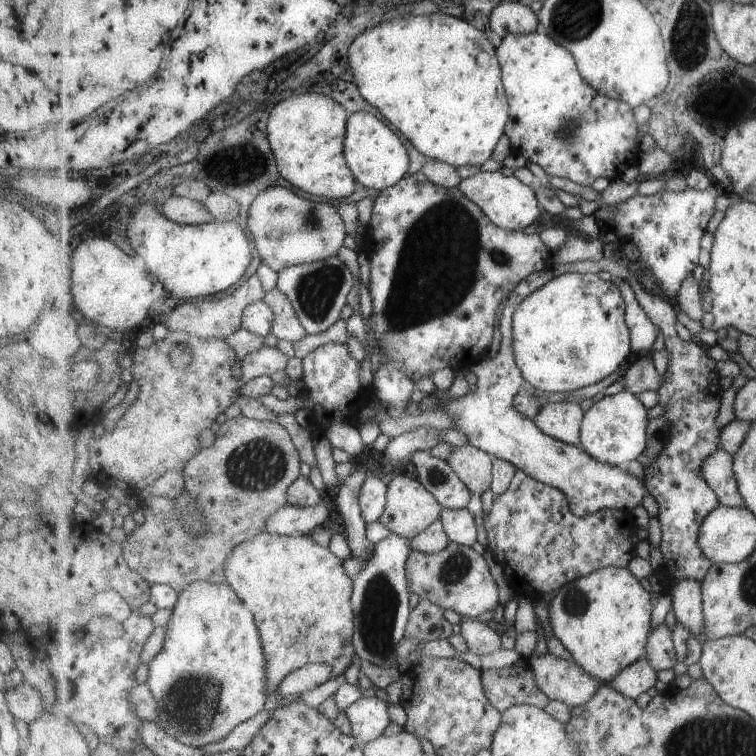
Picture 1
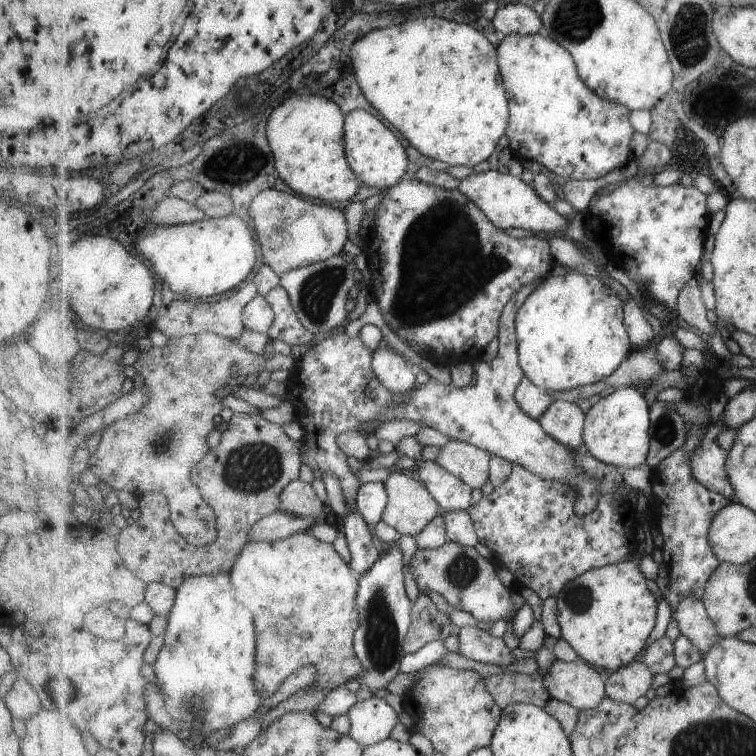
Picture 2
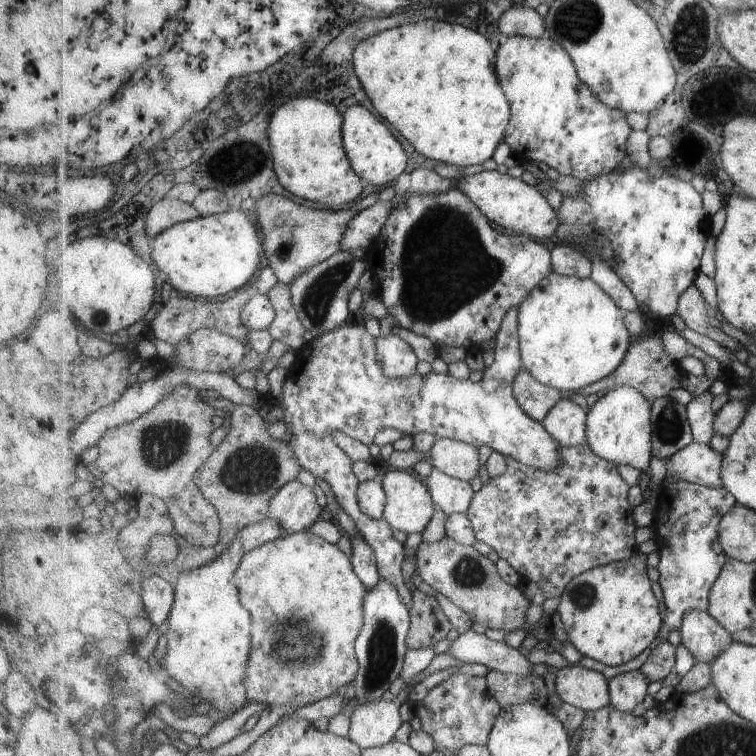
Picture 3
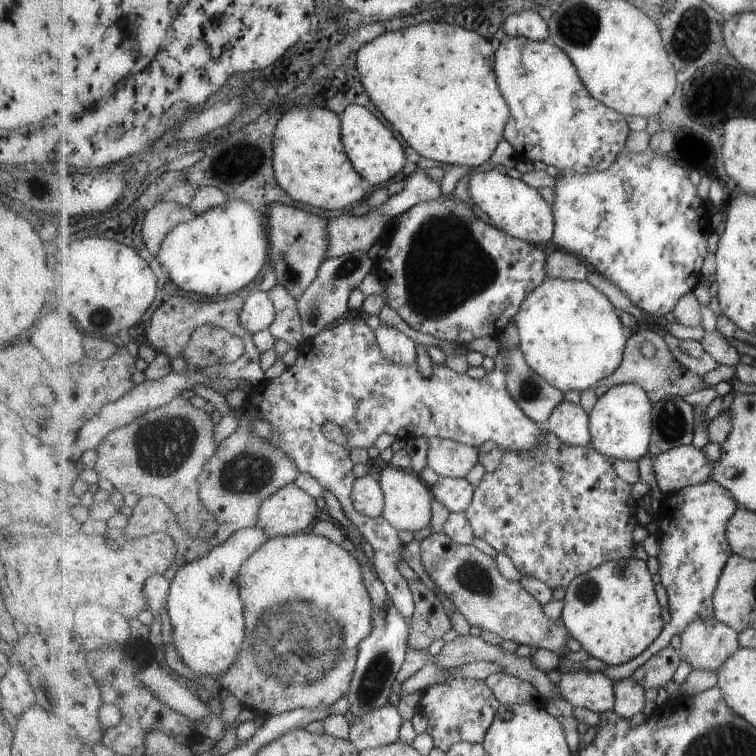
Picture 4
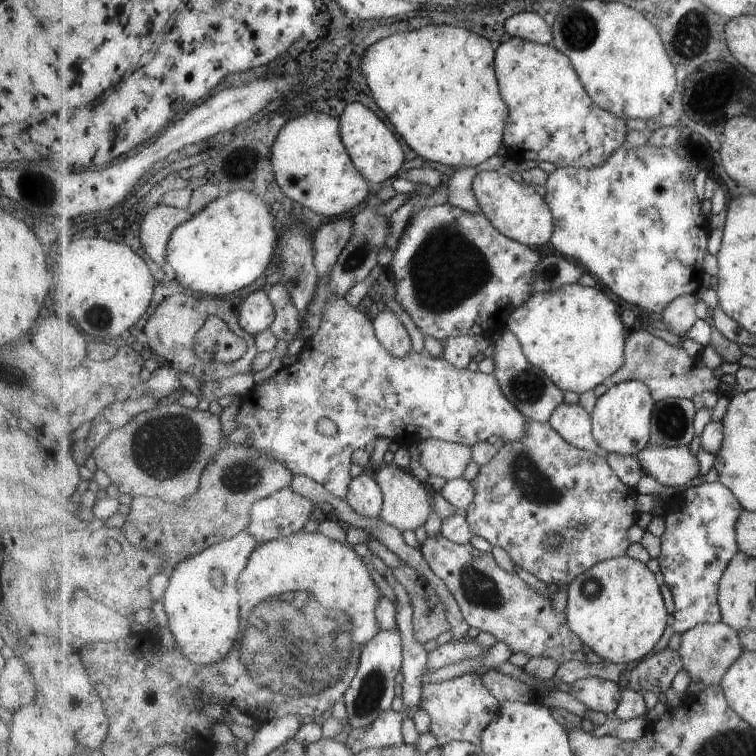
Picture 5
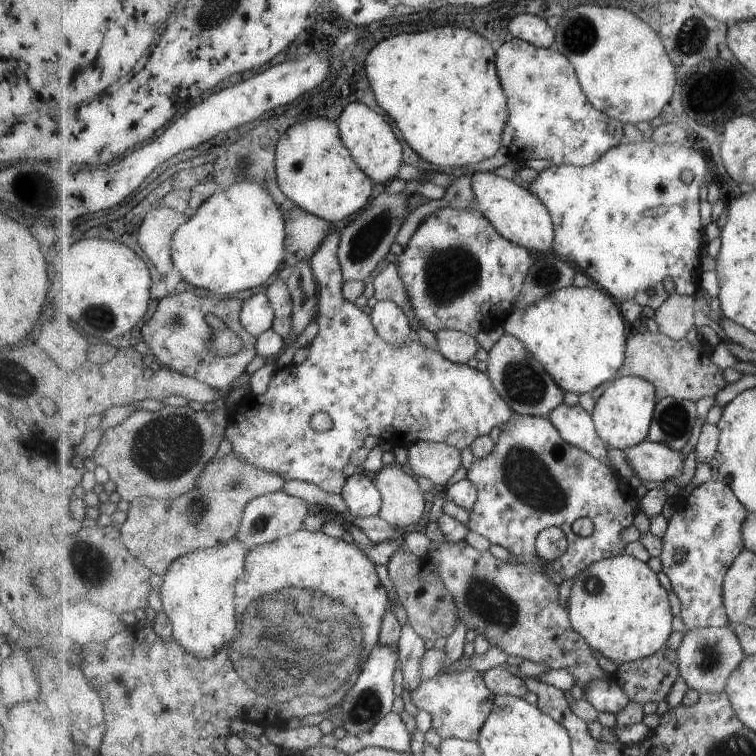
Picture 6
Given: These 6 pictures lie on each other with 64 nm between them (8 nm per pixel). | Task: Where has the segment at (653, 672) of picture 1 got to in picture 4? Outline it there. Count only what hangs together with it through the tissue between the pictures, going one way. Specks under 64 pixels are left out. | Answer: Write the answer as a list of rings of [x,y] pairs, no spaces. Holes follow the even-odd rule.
[[[633,674],[614,682],[616,703],[614,711],[623,718],[633,718],[637,712],[645,708],[646,688],[639,682],[634,681]]]

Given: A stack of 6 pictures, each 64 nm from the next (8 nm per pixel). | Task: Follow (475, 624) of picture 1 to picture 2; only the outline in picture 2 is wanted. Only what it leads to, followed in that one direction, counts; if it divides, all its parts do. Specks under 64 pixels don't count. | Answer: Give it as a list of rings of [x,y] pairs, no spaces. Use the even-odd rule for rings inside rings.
[[[465,625],[458,632],[460,649],[458,653],[475,660],[504,666],[507,670],[515,662],[509,646],[502,637],[493,636],[488,630]]]

